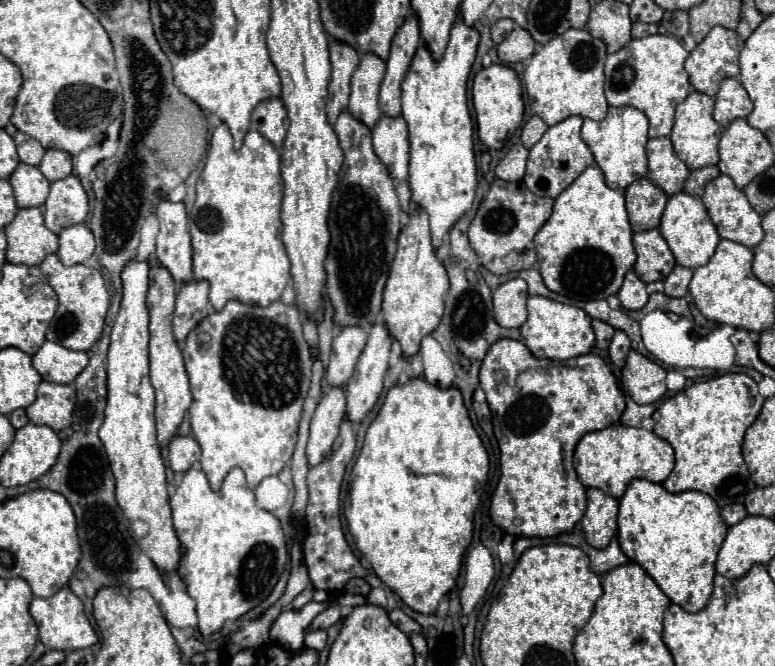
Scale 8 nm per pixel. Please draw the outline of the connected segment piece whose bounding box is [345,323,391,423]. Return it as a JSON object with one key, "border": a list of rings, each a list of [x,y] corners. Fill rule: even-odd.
{"border":[[[383,323],[373,325],[369,331],[369,341],[367,341],[367,345],[359,357],[359,363],[355,367],[355,373],[345,385],[345,397],[347,397],[345,419],[347,421],[361,423],[365,419],[365,415],[377,405],[381,391],[383,391],[383,377],[385,377],[385,371],[389,367],[389,351],[391,351],[391,337],[389,337],[385,325]]]}

